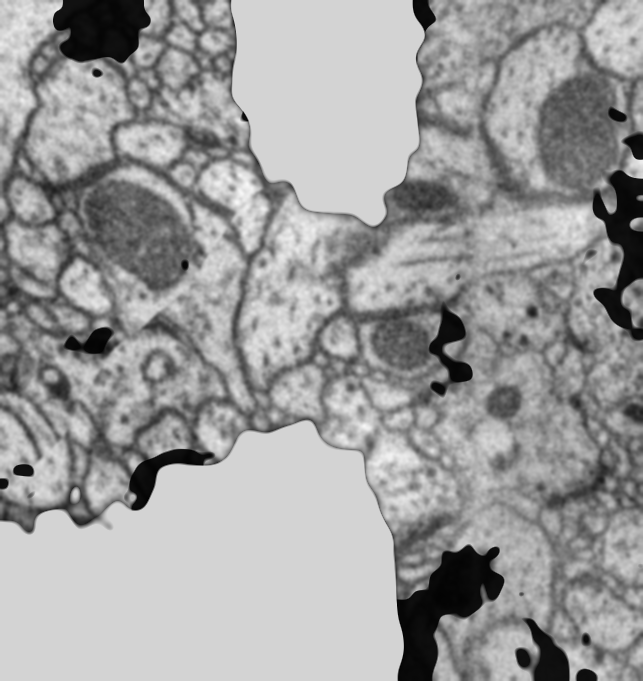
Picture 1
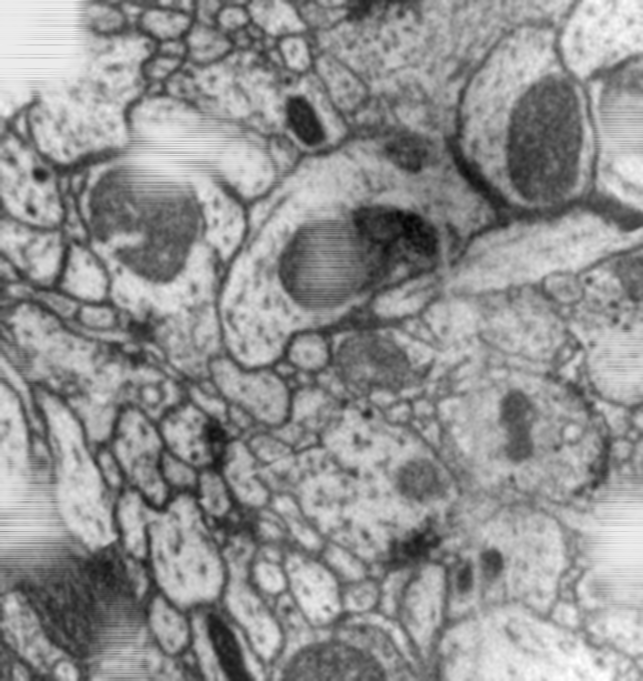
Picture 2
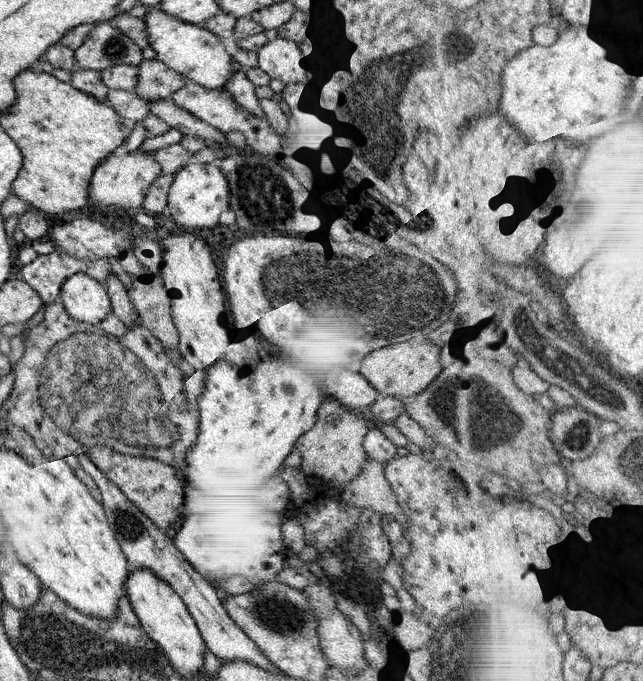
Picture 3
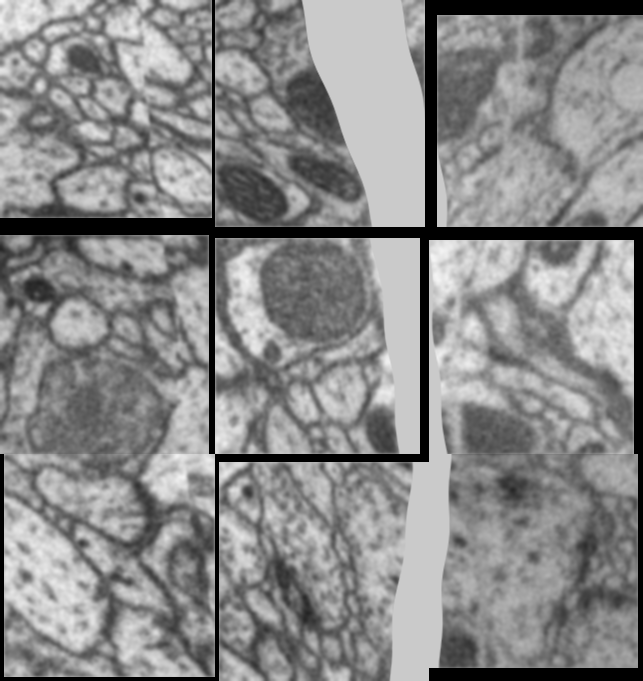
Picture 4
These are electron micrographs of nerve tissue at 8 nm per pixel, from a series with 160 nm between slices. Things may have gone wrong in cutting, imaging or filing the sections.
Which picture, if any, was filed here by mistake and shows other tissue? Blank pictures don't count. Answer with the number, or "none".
none

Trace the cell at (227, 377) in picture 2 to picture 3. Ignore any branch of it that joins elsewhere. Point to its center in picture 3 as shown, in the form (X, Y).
(332, 447)

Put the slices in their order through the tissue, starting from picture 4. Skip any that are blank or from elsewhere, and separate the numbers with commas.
4, 3, 1, 2

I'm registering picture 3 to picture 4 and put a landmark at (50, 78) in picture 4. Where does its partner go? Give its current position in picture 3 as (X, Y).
(83, 77)

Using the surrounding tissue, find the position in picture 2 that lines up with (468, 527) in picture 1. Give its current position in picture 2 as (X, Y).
(469, 530)

